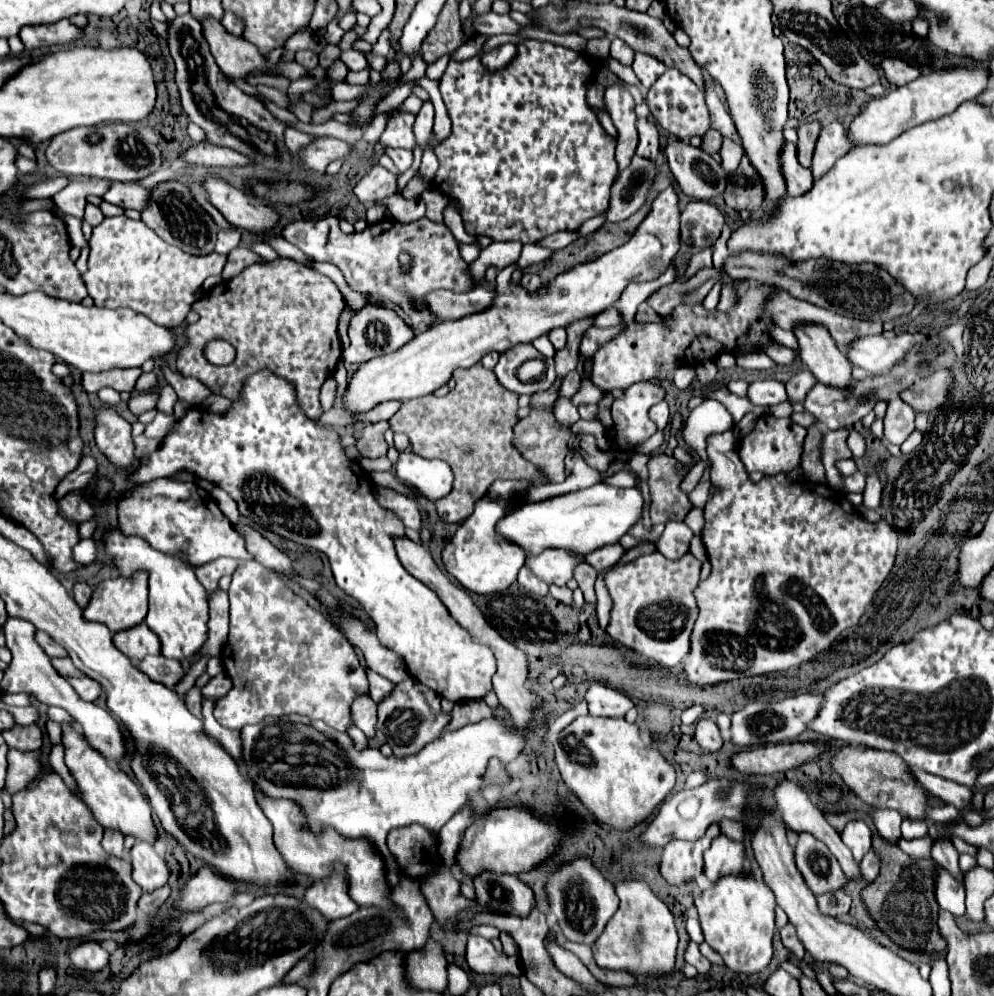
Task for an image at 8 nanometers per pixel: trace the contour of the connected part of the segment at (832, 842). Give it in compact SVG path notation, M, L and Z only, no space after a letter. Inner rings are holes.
M781 780L781 782L777 782L777 784L775 784L775 788L773 788L773 800L775 800L775 808L777 808L779 816L783 818L785 826L787 826L791 832L795 832L795 834L809 832L809 834L813 834L817 840L825 842L825 844L829 846L829 850L833 852L833 856L837 858L837 862L841 864L843 872L849 876L849 880L853 880L853 882L861 880L859 864L853 860L851 852L841 844L839 834L837 834L837 832L827 824L827 820L823 818L823 810L821 810L821 808L819 808L811 798L809 798L809 794L807 794L799 784L795 784L793 780Z

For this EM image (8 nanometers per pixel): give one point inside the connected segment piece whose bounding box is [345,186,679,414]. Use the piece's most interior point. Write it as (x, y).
(427, 362)

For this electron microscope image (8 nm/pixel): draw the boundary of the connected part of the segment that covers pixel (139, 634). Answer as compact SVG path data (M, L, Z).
M145 622L137 624L133 628L115 632L113 640L115 640L115 646L125 656L129 656L133 662L143 660L147 654L159 654L159 648L161 648L157 634L151 632Z

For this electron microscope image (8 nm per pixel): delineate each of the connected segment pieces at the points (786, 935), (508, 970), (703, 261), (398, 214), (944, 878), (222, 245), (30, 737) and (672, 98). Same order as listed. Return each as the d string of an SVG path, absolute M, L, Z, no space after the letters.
M787 924L785 928L781 928L779 934L781 934L781 942L783 942L783 946L785 946L797 960L801 960L801 958L805 956L805 946L803 946L801 940L797 938L793 924Z
M469 936L467 964L477 974L497 974L497 976L523 974L521 960L517 956L505 956L503 952L497 952L495 946L481 936Z
M712 247L707 250L702 250L699 253L692 256L688 268L684 276L677 281L686 282L691 277L693 277L701 268L710 268L713 266L712 263Z
M391 196L391 198L385 198L377 204L389 208L391 216L397 222L413 222L413 220L419 220L425 216L425 200L421 196L411 198L411 200L401 198L401 196Z
M945 870L937 872L937 902L943 910L951 912L953 916L963 916L965 914L963 886L957 884L957 880Z
M219 230L217 234L217 242L215 245L215 250L221 252L221 254L227 254L229 250L237 247L241 242L241 232L231 232L231 230Z
M33 724L33 726L15 726L11 732L3 732L3 738L5 738L7 746L29 752L29 750L41 748L43 730L37 724Z
M667 70L647 92L647 106L651 110L651 114L655 116L655 120L659 122L659 126L669 132L671 136L675 136L677 140L689 140L693 136L705 136L705 132L709 130L711 122L709 122L709 110L703 98L703 90L697 88L685 74L681 72L673 72Z

